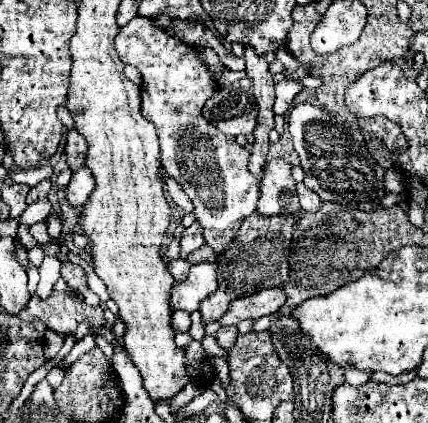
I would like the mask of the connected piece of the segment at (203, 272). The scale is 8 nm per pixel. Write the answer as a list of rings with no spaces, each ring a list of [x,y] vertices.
[[[200,262],[190,268],[184,282],[172,284],[172,306],[184,312],[198,310],[198,304],[218,288],[216,266],[210,262]]]

